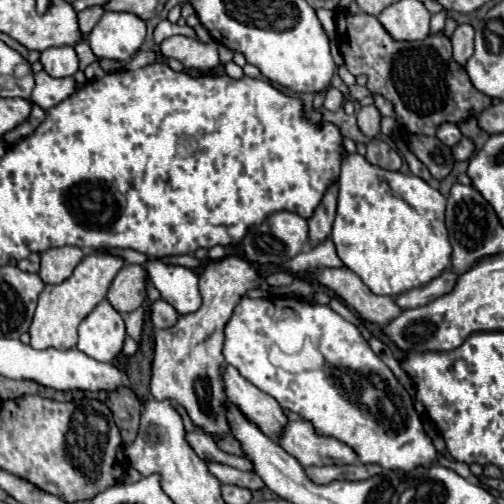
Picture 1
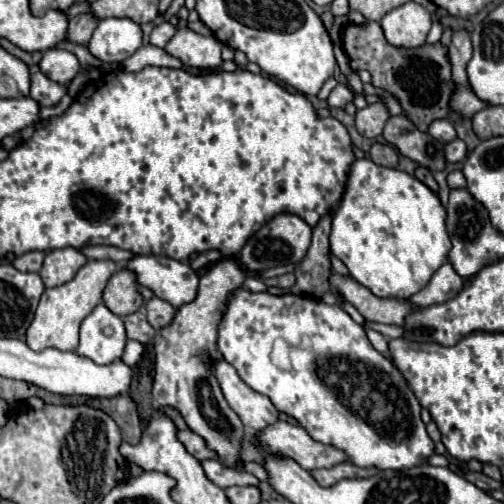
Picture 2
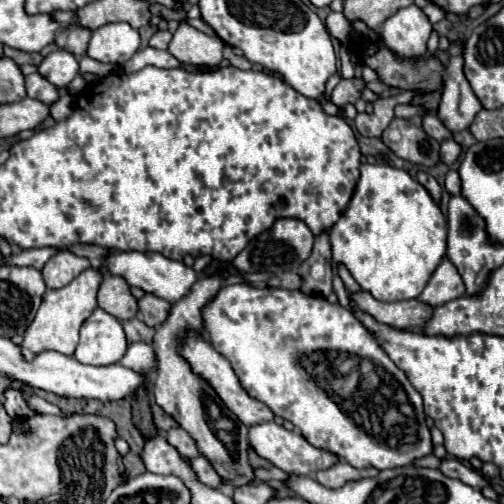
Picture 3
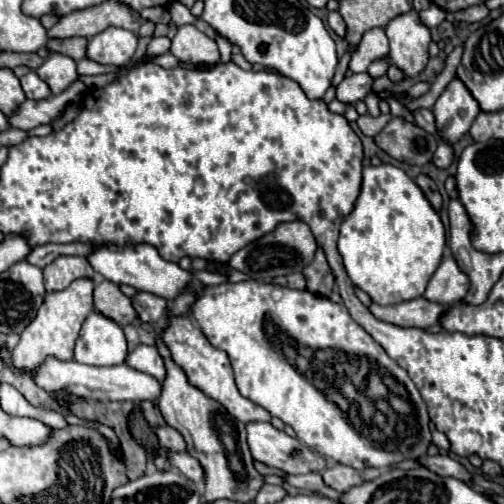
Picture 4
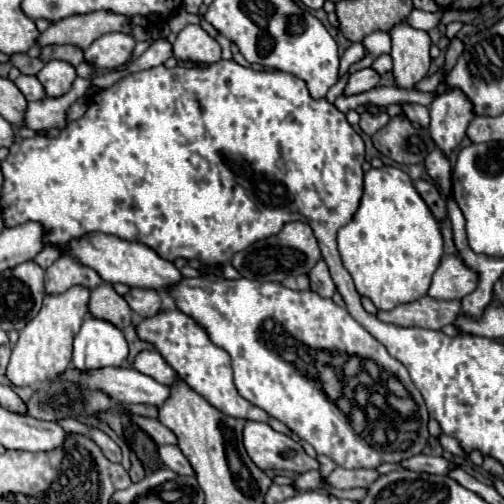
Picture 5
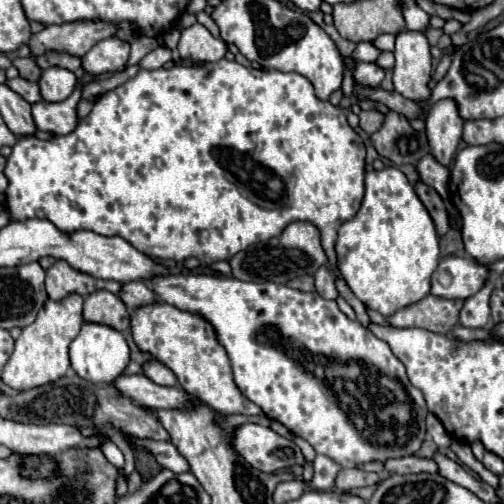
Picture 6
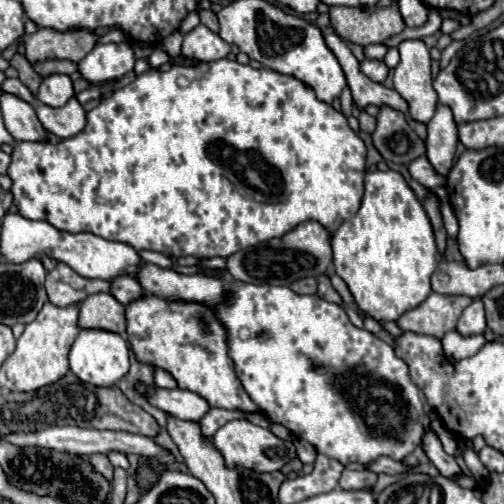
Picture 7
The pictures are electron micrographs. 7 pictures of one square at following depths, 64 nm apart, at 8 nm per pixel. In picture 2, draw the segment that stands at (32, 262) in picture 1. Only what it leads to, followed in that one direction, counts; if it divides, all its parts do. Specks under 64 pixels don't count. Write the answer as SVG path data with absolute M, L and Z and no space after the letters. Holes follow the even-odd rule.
M32 250L32 252L26 252L24 256L18 256L14 258L10 264L22 272L38 272L42 268L42 262L44 262L44 256L46 252L40 252L40 250Z

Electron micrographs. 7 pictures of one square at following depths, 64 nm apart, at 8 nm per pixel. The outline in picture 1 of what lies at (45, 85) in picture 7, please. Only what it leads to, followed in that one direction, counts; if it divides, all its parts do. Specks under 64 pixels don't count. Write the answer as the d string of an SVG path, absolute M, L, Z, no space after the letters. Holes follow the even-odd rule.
M70 46L44 50L40 62L44 72L48 72L52 78L68 78L78 72L78 56Z

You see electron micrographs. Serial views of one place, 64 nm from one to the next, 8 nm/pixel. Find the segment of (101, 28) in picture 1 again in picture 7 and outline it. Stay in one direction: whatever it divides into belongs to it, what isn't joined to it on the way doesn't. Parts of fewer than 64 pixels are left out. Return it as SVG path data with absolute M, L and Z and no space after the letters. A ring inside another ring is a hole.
M98 44L86 58L78 64L78 72L90 84L106 84L110 80L120 80L134 68L132 46L122 44Z

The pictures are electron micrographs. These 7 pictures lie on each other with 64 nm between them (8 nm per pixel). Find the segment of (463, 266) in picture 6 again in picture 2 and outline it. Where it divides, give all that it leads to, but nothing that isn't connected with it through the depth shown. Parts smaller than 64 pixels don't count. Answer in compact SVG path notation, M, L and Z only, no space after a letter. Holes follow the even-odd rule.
M444 264L428 282L428 286L424 286L418 294L414 294L410 300L420 306L432 306L432 304L442 304L444 300L452 300L452 296L456 296L456 292L460 292L460 288L464 288L464 280L456 274L456 270L452 268L452 264Z

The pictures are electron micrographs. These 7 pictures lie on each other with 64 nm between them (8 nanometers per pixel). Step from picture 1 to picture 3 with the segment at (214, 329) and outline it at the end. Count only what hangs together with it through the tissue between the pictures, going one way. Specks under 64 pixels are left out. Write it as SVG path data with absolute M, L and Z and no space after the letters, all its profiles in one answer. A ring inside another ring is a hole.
M208 276L196 282L188 296L180 298L172 304L166 322L156 328L154 350L158 356L158 374L154 382L156 404L170 414L180 428L184 428L198 446L200 456L204 456L216 474L222 478L222 486L240 488L250 486L256 480L254 468L248 462L248 428L224 406L224 402L216 396L216 392L200 380L188 366L188 362L178 354L178 342L186 328L202 332L202 316L200 308L214 298L220 288L220 276Z

